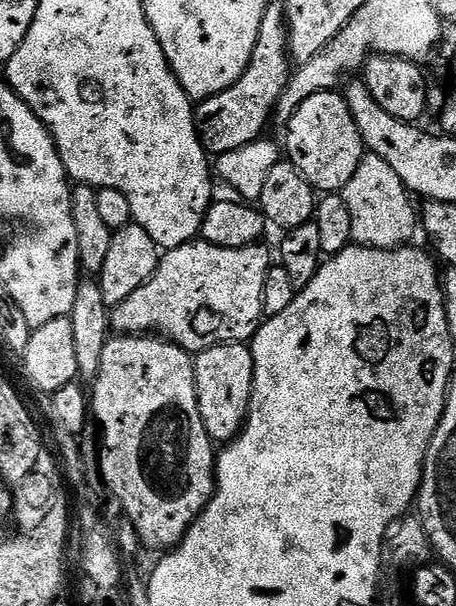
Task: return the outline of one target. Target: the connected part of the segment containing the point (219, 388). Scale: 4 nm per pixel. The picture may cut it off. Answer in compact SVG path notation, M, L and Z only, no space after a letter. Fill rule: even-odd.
M245 344L217 345L194 357L194 378L200 415L210 440L229 443L242 432L254 382L254 360Z

